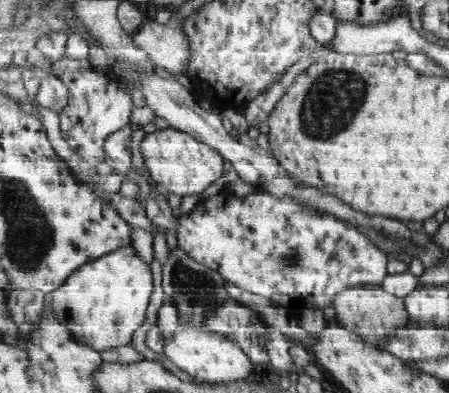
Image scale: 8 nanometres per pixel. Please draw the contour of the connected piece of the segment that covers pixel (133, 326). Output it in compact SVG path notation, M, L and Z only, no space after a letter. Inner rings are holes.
M130 246L78 268L61 288L51 293L51 306L58 320L71 329L81 344L103 352L130 344L137 328L145 322L153 288L151 266Z

